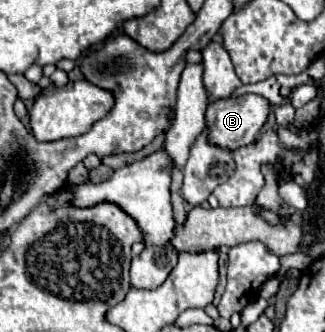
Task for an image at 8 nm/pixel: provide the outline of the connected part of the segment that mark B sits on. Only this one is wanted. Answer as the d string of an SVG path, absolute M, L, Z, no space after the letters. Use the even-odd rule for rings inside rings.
M240 95L240 97L230 97L230 99L214 99L208 103L208 109L206 109L208 143L218 145L228 151L250 145L258 139L266 117L268 117L268 101L260 95Z

